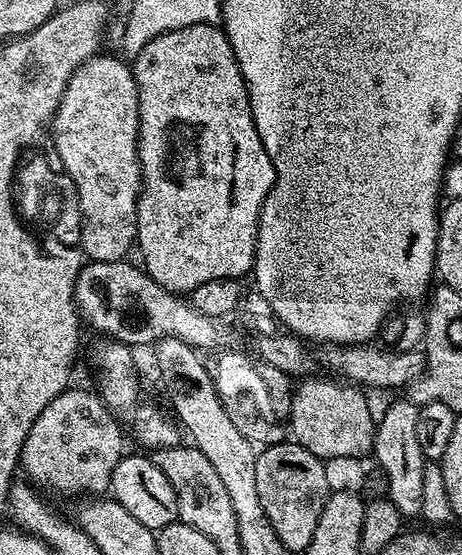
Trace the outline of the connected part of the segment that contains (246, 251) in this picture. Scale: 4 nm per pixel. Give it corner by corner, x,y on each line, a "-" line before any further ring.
217,24
193,25
168,31
149,41
132,59
132,72
138,92
138,162
142,172
142,187
138,190
136,207
138,220
136,249
142,252
141,264
146,274
156,283
160,283
160,287
179,295
189,295
196,287
204,287
204,283
245,278
245,273
247,276
254,268
260,207
268,191
274,186
278,171
274,168
268,151
264,151
264,143
256,131
256,123
252,119
250,96
225,32

